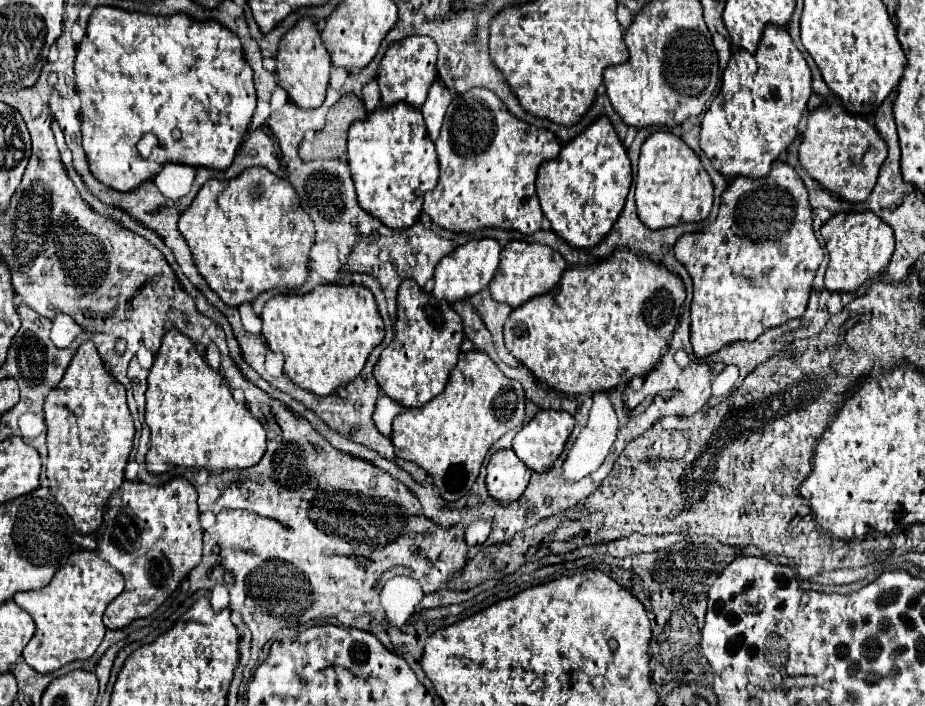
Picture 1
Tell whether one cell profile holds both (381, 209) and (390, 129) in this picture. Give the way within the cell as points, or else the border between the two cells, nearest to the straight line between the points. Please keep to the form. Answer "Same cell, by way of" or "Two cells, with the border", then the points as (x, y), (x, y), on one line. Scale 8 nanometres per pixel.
Same cell, by way of (384, 194)

